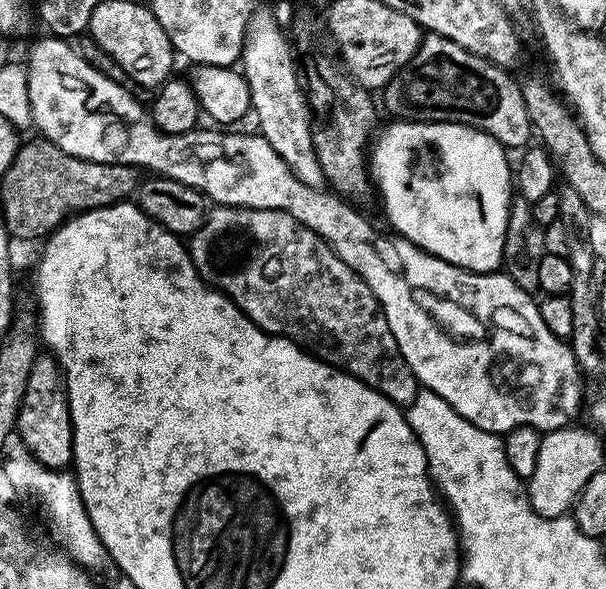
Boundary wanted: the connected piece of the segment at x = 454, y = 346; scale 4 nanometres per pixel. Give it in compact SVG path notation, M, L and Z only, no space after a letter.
M54 36L44 37L40 42L32 44L31 51L28 52L27 58L25 57L27 99L31 105L31 120L34 129L39 129L36 131L53 144L57 144L57 148L61 148L78 158L93 160L94 162L125 164L126 166L134 166L136 168L144 166L145 169L151 170L147 172L150 172L152 175L172 178L181 184L193 187L194 190L201 191L204 198L210 200L215 206L244 206L245 208L261 208L262 210L280 210L289 216L293 216L301 224L305 224L310 230L320 234L331 245L331 251L341 260L345 260L345 264L349 264L349 268L353 268L353 272L357 276L361 276L361 280L365 280L365 284L369 284L369 288L373 292L373 296L378 300L380 308L383 309L385 320L397 340L397 348L401 348L401 356L405 356L405 360L409 364L411 371L415 373L415 378L418 380L420 387L432 390L434 394L441 396L441 400L449 403L461 416L465 416L465 420L469 420L477 428L500 436L508 434L510 430L518 426L532 426L534 430L546 432L548 430L561 430L564 426L572 425L576 421L575 417L578 414L580 417L581 407L585 402L585 379L579 372L579 365L573 356L570 345L564 339L553 336L553 332L549 332L549 328L545 328L545 320L541 320L538 301L528 291L521 289L505 272L478 274L472 270L449 264L445 260L425 252L420 246L410 242L408 238L400 238L391 232L382 234L381 231L375 230L374 224L369 219L362 218L355 211L358 209L352 203L344 200L340 195L328 192L323 188L305 185L291 171L289 164L285 164L285 160L281 160L281 156L277 156L277 152L273 152L269 140L265 140L262 134L258 132L252 132L252 134L231 134L235 132L224 132L219 128L211 128L215 130L196 128L184 134L167 134L164 130L158 130L145 106L142 106L126 90L126 85L123 82L109 80L109 76L101 76L101 72L97 72L97 68L89 68L89 64L85 64L85 60L81 60L81 56L77 56L75 47L70 41Z

